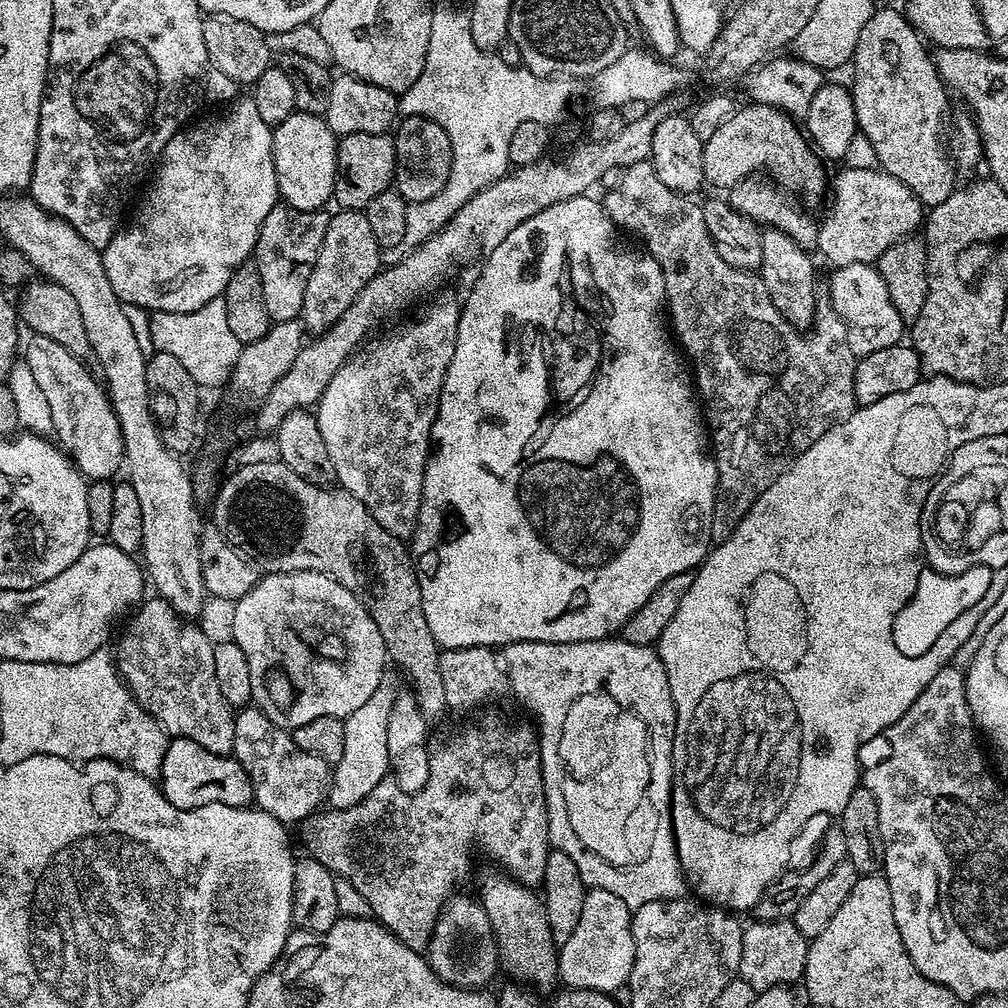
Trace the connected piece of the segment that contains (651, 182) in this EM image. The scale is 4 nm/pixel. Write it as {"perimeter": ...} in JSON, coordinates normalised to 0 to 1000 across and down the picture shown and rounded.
{"perimeter":[[[643,159],[633,161],[629,165],[618,168],[614,175],[615,180],[600,194],[597,194],[599,210],[609,219],[611,225],[622,231],[624,235],[636,234],[640,242],[638,242],[638,245],[643,253],[651,257],[657,268],[661,310],[665,314],[670,336],[685,358],[685,365],[688,370],[688,384],[696,398],[697,408],[700,410],[700,424],[704,430],[704,444],[710,453],[710,475],[712,477],[712,488],[716,494],[711,495],[710,504],[706,508],[706,535],[713,538],[726,529],[730,519],[740,511],[748,497],[781,466],[782,461],[795,448],[799,448],[805,440],[812,438],[812,435],[815,435],[815,431],[819,431],[819,427],[824,425],[821,424],[821,417],[802,417],[802,409],[798,409],[798,405],[794,405],[794,401],[798,401],[798,389],[794,389],[794,385],[790,385],[790,381],[786,381],[786,377],[790,377],[790,373],[786,373],[786,322],[780,319],[780,315],[776,315],[776,312],[768,304],[768,300],[753,273],[750,270],[737,270],[734,266],[724,264],[724,260],[720,260],[715,256],[712,248],[708,248],[708,240],[700,228],[700,220],[692,216],[692,202],[687,199],[689,197],[665,188],[665,185],[659,184],[657,177],[653,177],[646,161]]]}

